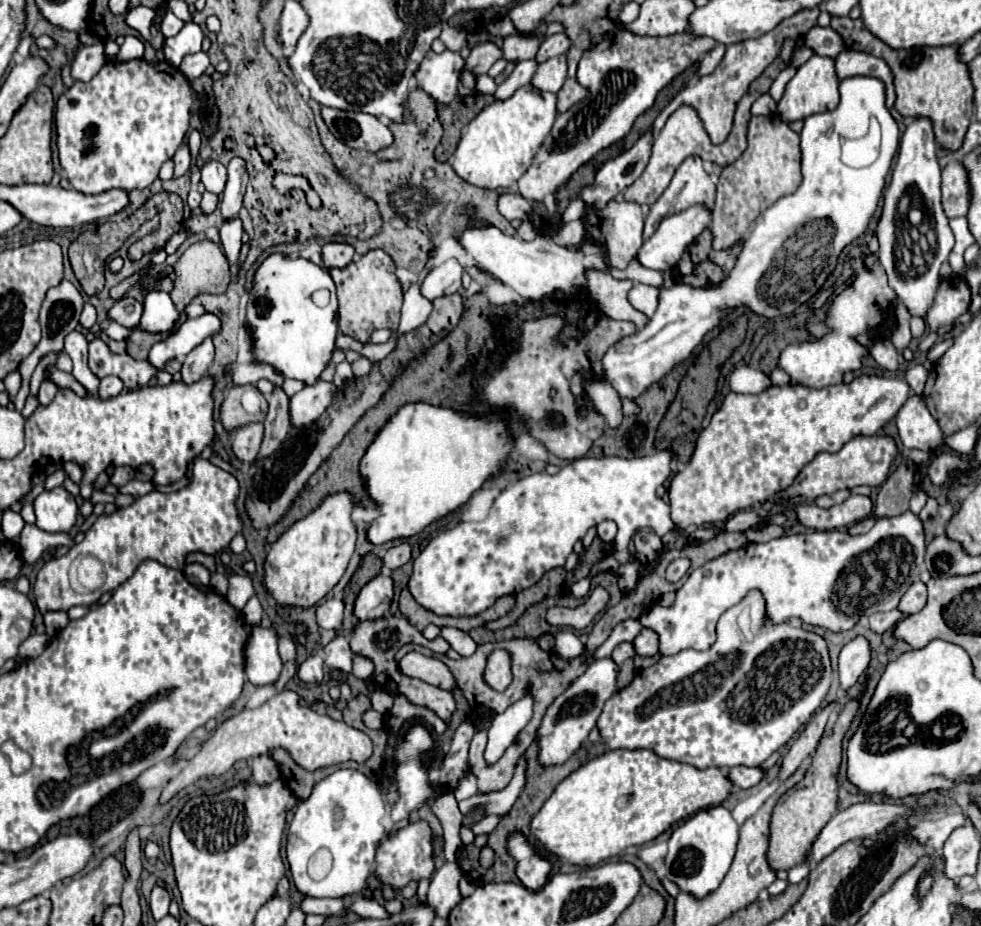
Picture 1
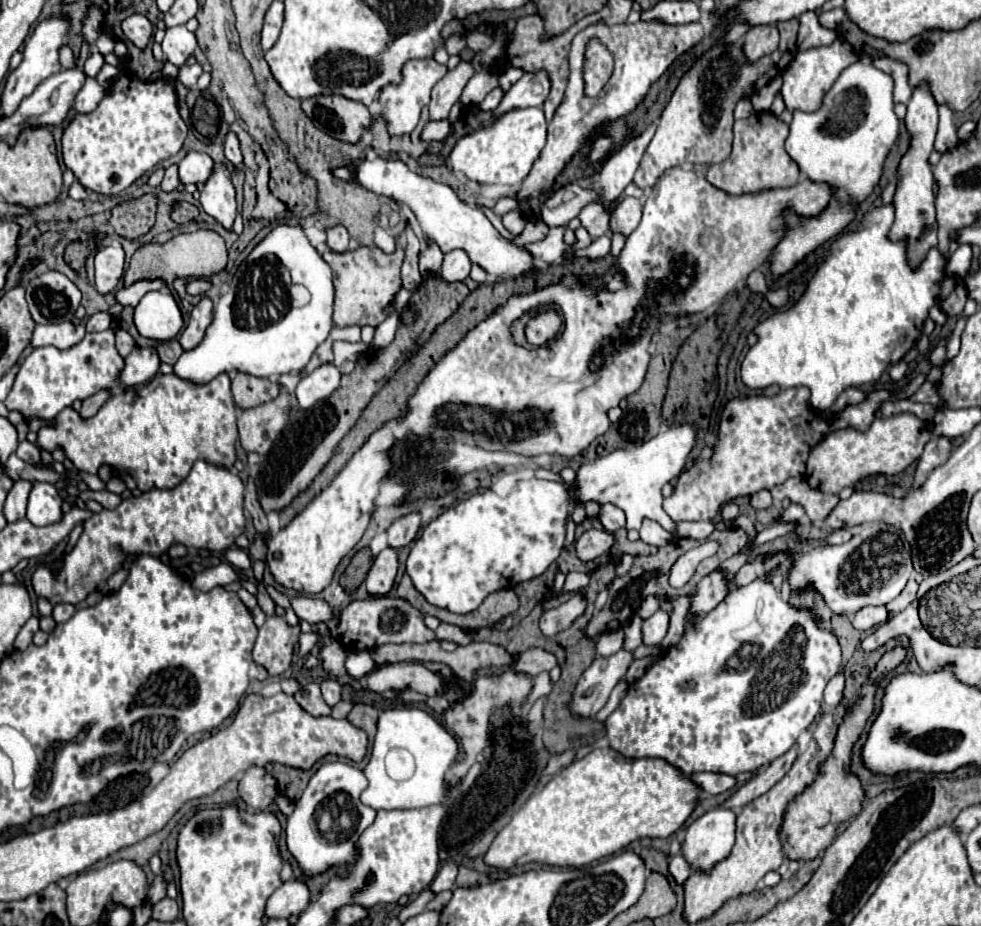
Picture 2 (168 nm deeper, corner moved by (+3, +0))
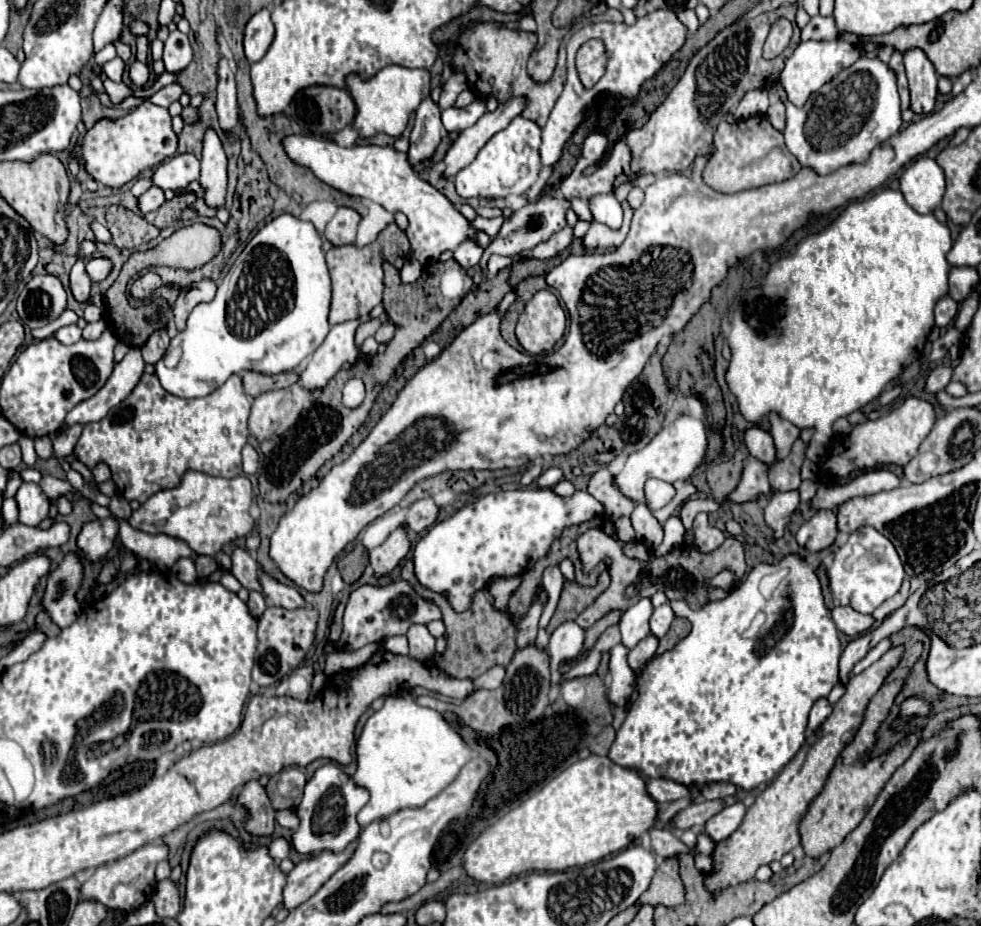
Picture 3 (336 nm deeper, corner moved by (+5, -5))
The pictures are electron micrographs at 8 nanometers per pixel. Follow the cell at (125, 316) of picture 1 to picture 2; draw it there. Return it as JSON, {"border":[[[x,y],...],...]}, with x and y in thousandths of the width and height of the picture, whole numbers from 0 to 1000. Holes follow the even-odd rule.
{"border":[[[99,337],[99,339],[95,339],[93,343],[91,343],[91,348],[89,348],[89,359],[101,359],[101,356],[109,356],[111,354],[111,350],[115,348],[117,343],[115,343],[115,339],[113,337]]]}

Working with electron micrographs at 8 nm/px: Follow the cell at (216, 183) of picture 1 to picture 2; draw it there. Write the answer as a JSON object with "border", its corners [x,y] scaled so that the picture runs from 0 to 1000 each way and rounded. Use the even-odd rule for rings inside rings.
{"border":[[[193,164],[182,175],[182,192],[187,199],[209,199],[217,188],[217,171],[205,164]]]}

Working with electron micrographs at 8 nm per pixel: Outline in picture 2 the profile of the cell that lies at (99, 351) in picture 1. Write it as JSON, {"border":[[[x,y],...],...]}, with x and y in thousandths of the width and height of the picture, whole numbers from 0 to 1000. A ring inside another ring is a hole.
{"border":[[[112,355],[87,361],[78,374],[68,378],[60,378],[56,374],[36,376],[23,389],[13,421],[5,430],[5,438],[7,443],[23,445],[25,451],[40,449],[44,454],[54,454],[66,438],[72,438],[76,432],[87,432],[103,419],[123,417],[123,395],[127,395],[127,389],[121,384],[117,360]]]}

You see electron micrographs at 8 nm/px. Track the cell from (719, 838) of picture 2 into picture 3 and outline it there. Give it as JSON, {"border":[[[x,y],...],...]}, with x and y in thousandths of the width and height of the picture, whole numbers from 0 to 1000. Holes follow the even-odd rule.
{"border":[[[749,865],[747,869],[741,869],[731,880],[727,880],[721,887],[719,897],[727,904],[729,910],[733,910],[733,908],[741,906],[755,891],[757,880],[759,880],[759,869],[755,865]]]}

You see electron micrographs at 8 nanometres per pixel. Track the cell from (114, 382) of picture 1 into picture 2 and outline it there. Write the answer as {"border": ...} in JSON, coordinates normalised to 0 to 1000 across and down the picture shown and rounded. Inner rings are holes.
{"border":[[[101,421],[99,425],[95,425],[95,428],[91,428],[89,432],[85,432],[85,441],[83,441],[81,447],[83,447],[85,451],[91,451],[91,449],[99,447],[99,443],[109,434],[111,428],[113,428],[111,421]]]}

